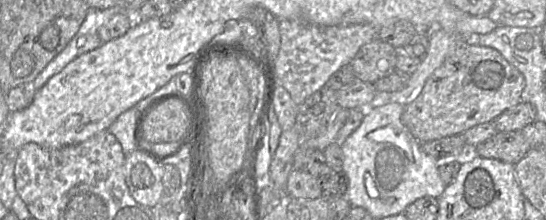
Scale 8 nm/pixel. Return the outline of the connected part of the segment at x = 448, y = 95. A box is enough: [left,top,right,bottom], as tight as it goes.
[402,39,525,144]

